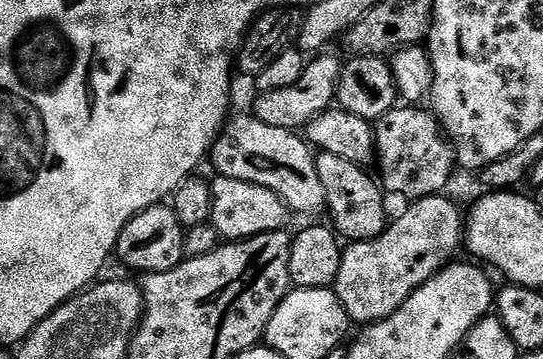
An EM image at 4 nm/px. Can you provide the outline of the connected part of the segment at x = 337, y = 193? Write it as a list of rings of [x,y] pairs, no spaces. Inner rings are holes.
[[[319,152],[316,155],[316,168],[318,169],[318,181],[322,181],[324,190],[324,202],[326,204],[326,215],[329,215],[331,226],[341,240],[354,243],[365,243],[368,239],[376,239],[388,228],[390,215],[388,207],[384,204],[385,192],[381,184],[375,178],[367,175],[365,168],[359,163],[346,161],[346,157],[334,157],[334,153]]]

